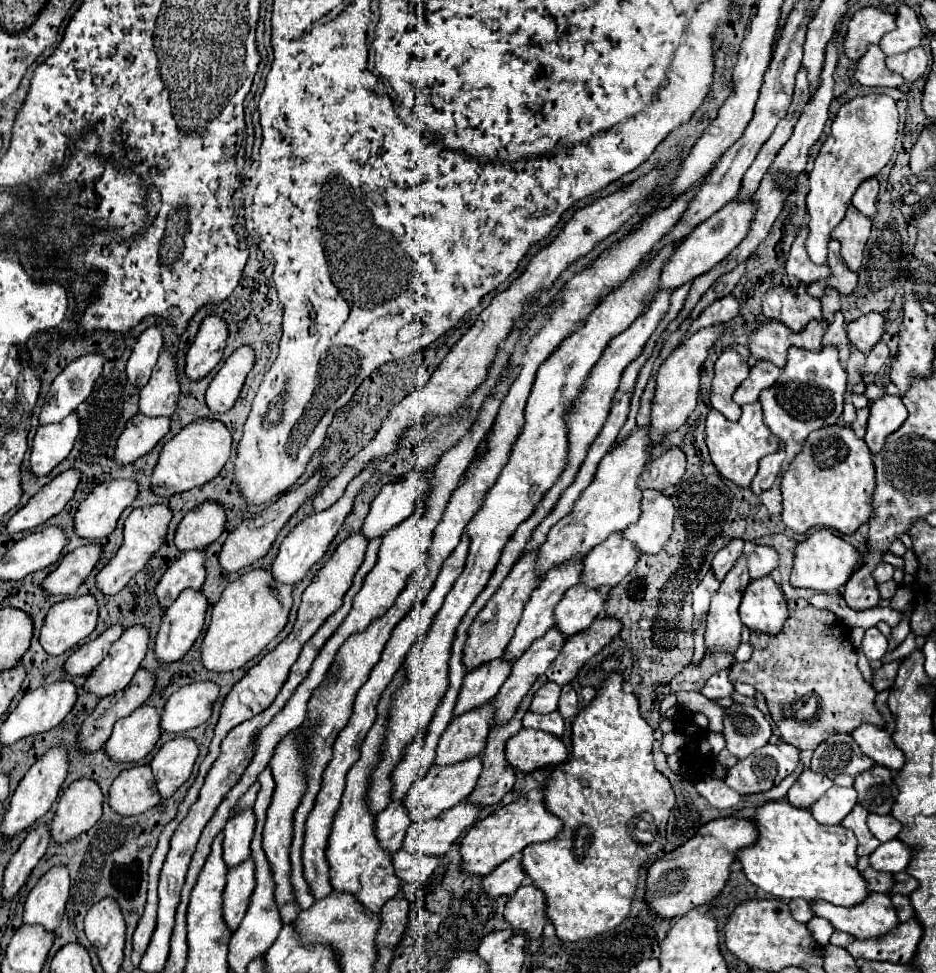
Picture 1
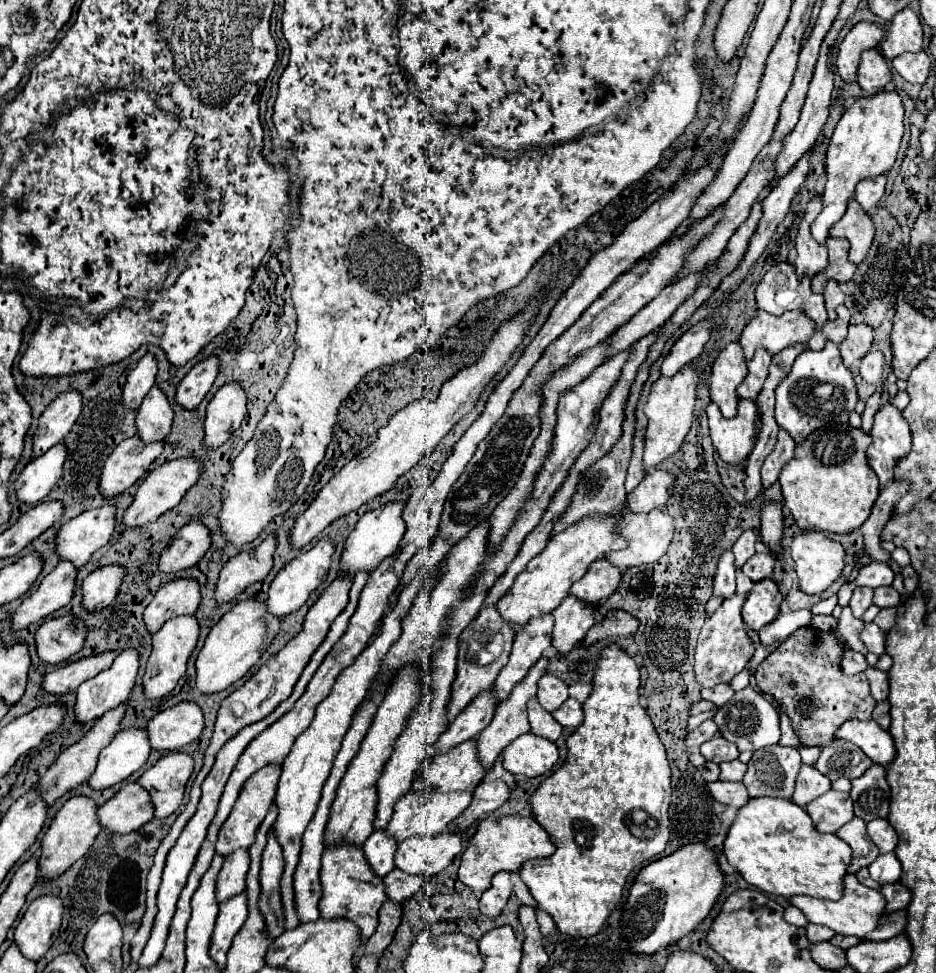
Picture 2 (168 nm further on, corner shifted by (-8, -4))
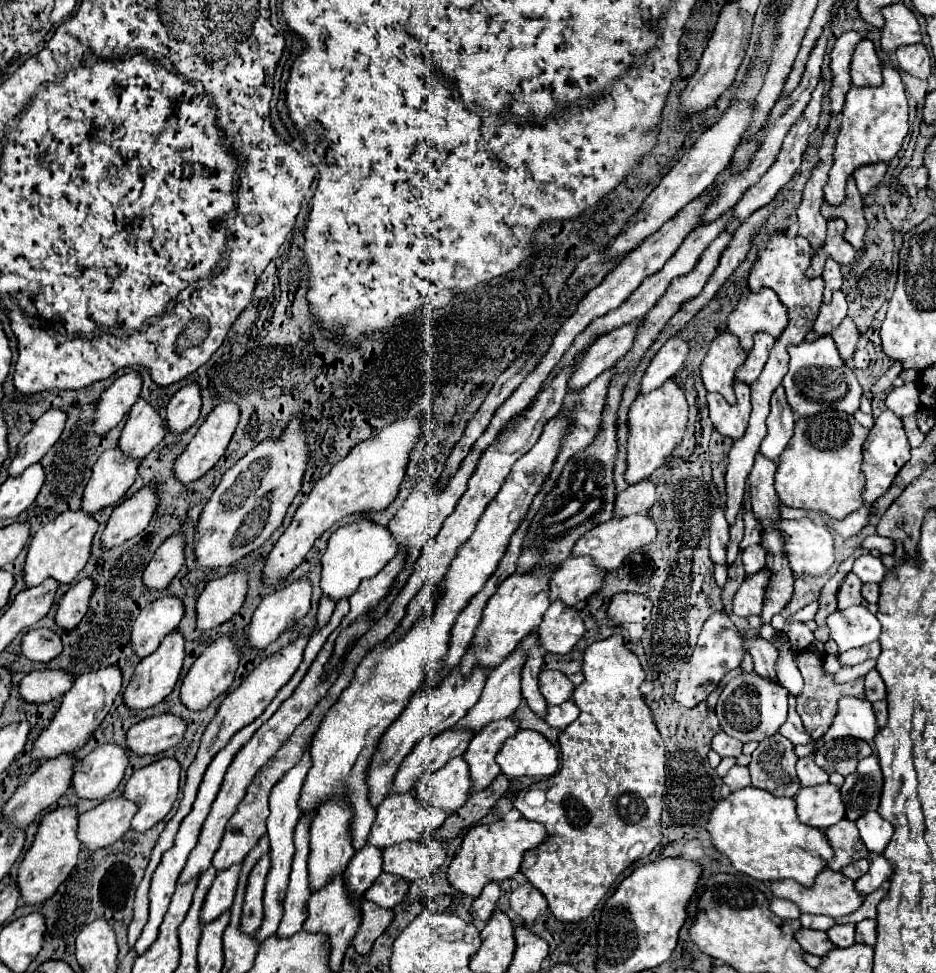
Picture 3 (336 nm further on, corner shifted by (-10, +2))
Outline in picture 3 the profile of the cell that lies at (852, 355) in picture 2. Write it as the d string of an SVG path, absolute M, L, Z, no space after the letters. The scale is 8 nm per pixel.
M845 317L841 321L841 325L831 331L831 337L833 337L835 345L837 345L837 351L839 351L841 359L843 361L851 359L851 355L853 355L853 351L857 347L857 341L859 341L859 331L857 331L855 323L849 317Z

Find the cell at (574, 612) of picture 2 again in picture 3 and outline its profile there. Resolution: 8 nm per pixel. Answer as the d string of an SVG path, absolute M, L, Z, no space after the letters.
M553 601L541 625L537 627L537 635L541 647L555 655L569 653L575 643L583 637L583 619L573 607L565 607L561 601Z

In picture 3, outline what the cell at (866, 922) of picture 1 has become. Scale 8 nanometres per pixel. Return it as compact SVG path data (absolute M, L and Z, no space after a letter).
M829 869L821 871L821 873L817 875L817 883L813 883L811 887L801 887L801 885L797 885L797 881L773 881L773 883L771 883L771 891L773 891L775 897L793 901L793 903L799 907L801 913L829 915L829 917L833 917L833 919L857 911L859 905L861 905L861 901L863 901L863 897L855 891L851 879L847 879L843 873L829 871Z

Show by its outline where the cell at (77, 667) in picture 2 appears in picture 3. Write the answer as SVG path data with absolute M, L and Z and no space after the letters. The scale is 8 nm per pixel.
M57 669L31 671L19 681L19 697L25 703L49 703L51 699L63 697L73 685L69 673Z

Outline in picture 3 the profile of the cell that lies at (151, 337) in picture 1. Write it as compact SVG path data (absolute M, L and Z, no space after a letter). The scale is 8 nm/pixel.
M125 373L119 379L113 381L111 387L107 387L101 393L101 399L95 409L95 433L103 435L111 431L137 403L141 391L141 377L139 373Z

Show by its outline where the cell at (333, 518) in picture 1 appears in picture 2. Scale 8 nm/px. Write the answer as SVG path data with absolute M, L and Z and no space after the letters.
M329 537L321 539L313 549L309 551L301 551L293 561L289 561L273 579L271 587L269 587L269 597L267 597L267 605L269 605L269 613L285 617L293 611L297 611L311 595L311 591L315 591L327 577L327 571L331 567L331 557L335 553L335 545Z

